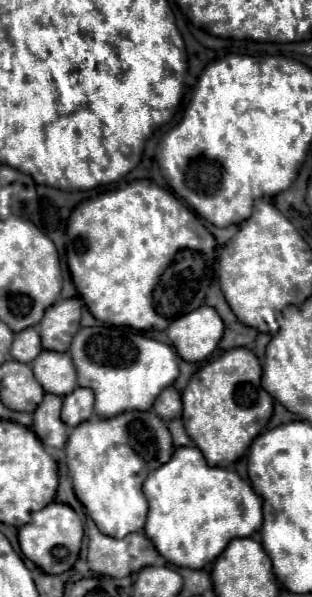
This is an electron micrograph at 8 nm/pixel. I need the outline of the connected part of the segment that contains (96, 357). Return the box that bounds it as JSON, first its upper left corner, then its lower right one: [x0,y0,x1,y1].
[70,325,178,417]

